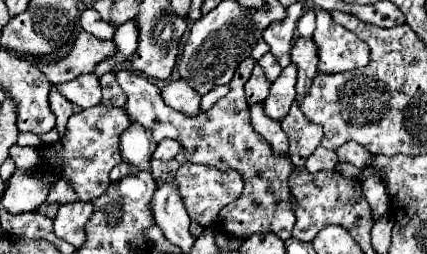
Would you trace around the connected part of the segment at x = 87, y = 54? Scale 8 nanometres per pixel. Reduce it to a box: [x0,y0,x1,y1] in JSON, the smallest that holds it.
[34,31,114,83]

